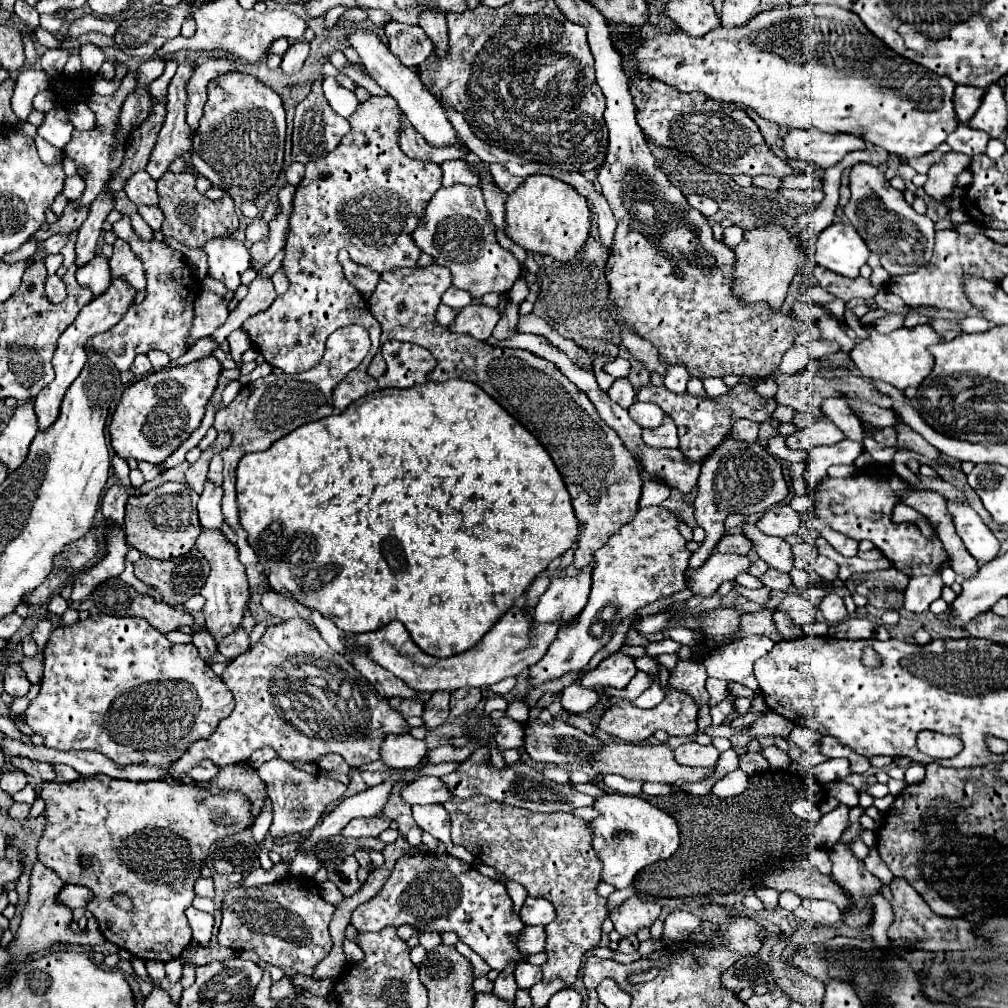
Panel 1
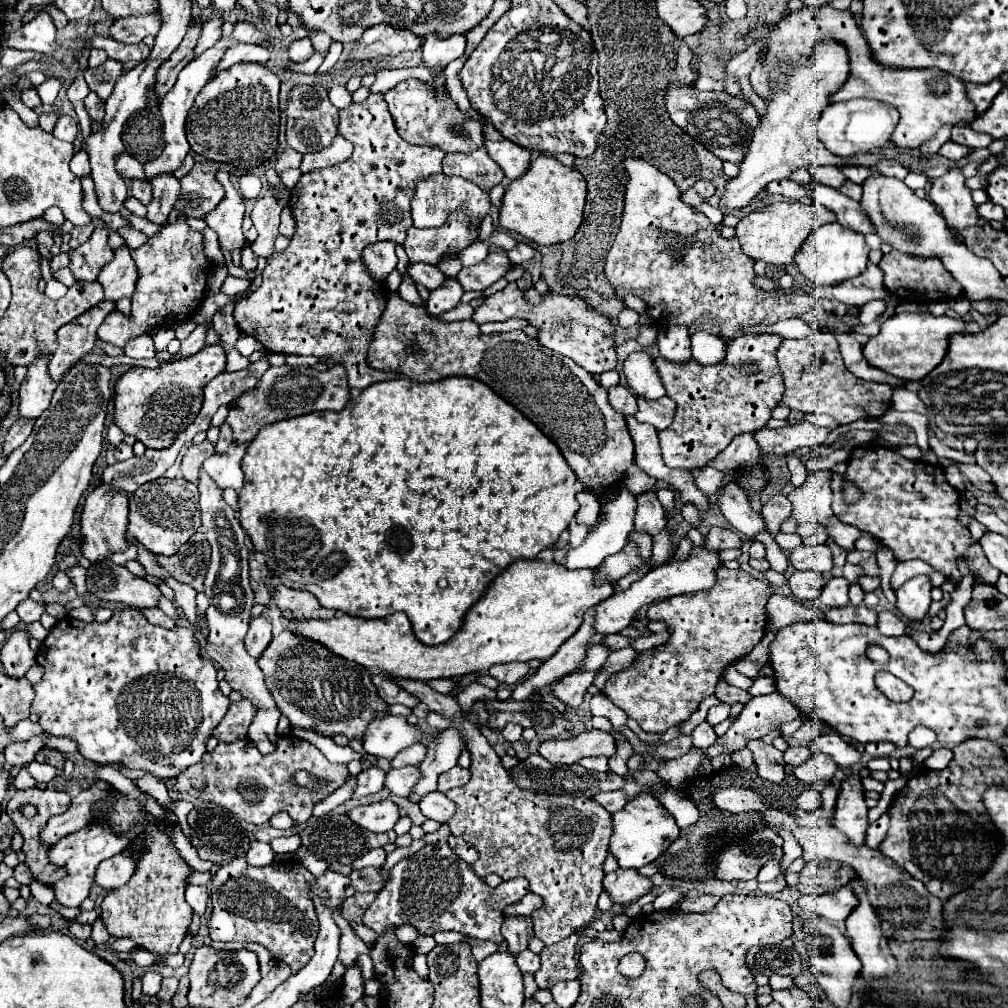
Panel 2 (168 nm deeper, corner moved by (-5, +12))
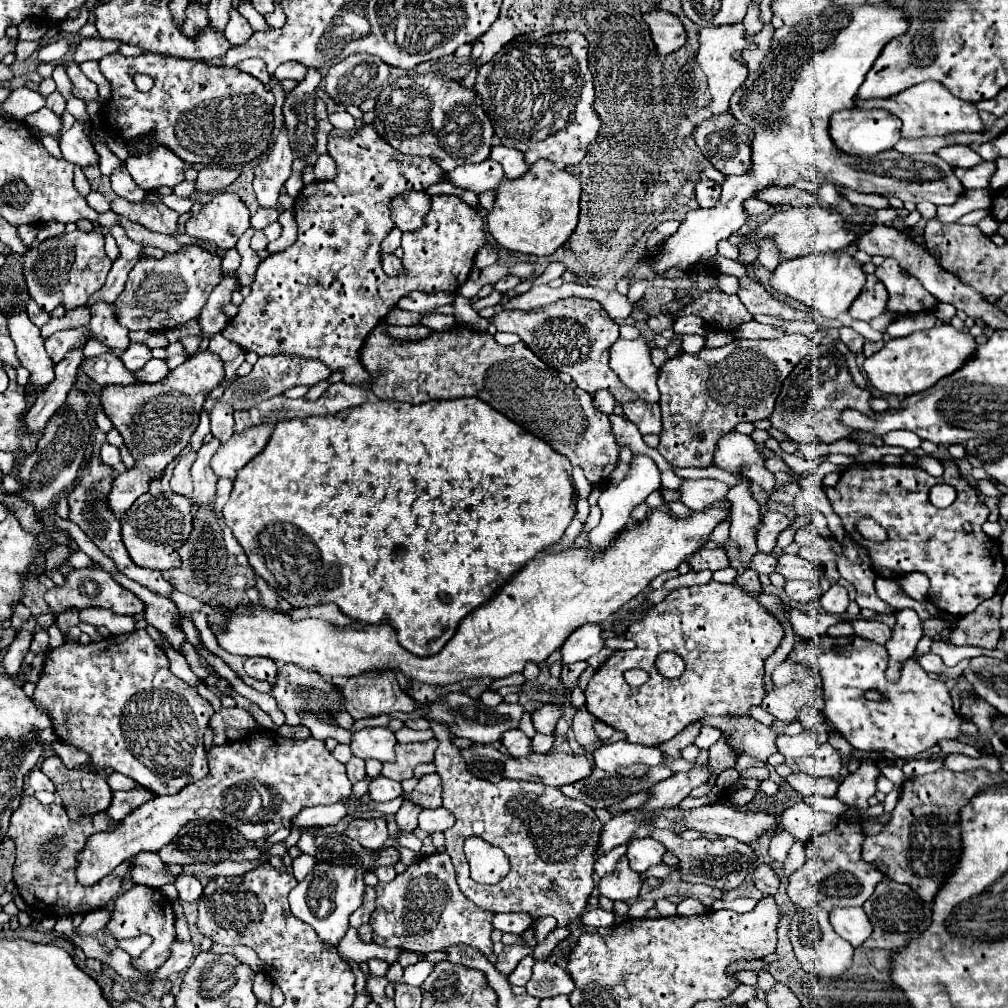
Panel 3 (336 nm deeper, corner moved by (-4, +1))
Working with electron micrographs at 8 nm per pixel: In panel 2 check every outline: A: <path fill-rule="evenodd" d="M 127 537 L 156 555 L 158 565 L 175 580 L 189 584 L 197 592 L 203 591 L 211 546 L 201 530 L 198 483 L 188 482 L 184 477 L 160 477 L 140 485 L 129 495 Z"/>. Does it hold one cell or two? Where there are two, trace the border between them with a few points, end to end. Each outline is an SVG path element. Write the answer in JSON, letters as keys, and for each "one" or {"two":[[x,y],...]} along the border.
{"A":{"two":[[200,530],[174,553],[170,555],[156,555]]}}

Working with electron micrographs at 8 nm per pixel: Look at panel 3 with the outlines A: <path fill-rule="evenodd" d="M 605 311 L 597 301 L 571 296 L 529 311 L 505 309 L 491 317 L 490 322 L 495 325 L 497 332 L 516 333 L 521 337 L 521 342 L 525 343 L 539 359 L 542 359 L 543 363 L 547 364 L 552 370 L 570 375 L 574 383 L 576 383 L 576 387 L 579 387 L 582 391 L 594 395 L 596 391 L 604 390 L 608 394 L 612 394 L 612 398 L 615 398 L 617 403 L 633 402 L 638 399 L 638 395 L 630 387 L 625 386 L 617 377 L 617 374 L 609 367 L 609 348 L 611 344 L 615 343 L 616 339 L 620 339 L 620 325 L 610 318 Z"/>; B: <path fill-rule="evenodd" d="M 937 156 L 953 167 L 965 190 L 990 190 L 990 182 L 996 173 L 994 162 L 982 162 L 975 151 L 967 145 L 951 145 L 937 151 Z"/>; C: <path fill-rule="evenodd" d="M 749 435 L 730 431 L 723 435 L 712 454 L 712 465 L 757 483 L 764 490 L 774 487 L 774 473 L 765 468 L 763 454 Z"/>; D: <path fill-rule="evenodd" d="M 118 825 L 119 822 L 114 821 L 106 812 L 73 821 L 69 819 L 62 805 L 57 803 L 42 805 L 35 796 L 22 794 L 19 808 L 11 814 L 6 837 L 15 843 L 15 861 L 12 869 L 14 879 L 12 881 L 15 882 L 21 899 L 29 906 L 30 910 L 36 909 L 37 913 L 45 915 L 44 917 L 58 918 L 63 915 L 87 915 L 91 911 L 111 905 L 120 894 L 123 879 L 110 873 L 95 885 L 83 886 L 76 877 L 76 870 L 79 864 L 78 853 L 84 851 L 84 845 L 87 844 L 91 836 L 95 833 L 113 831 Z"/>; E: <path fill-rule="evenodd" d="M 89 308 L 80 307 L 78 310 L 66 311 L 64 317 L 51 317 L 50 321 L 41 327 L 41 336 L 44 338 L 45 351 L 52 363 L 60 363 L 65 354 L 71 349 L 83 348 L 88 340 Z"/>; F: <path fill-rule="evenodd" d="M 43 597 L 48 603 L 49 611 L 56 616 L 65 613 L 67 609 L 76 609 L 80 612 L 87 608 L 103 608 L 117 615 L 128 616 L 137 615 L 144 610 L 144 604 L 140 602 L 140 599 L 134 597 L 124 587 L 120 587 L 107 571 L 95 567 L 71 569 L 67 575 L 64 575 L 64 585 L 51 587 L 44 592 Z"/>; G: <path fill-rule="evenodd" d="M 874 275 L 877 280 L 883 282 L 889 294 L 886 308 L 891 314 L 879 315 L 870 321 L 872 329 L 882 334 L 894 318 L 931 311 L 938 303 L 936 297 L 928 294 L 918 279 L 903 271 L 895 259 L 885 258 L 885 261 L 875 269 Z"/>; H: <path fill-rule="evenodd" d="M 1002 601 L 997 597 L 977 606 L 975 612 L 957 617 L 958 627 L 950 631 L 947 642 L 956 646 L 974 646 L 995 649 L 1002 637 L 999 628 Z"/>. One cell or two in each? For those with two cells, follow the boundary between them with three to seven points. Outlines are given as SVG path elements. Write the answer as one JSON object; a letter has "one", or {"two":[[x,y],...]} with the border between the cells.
{"A":"one","B":{"two":[[981,162],[967,168],[958,166],[954,168]]},"C":"one","D":"one","E":{"two":[[87,327],[77,326],[56,330],[44,338]]},"F":"one","G":"one","H":"one"}

